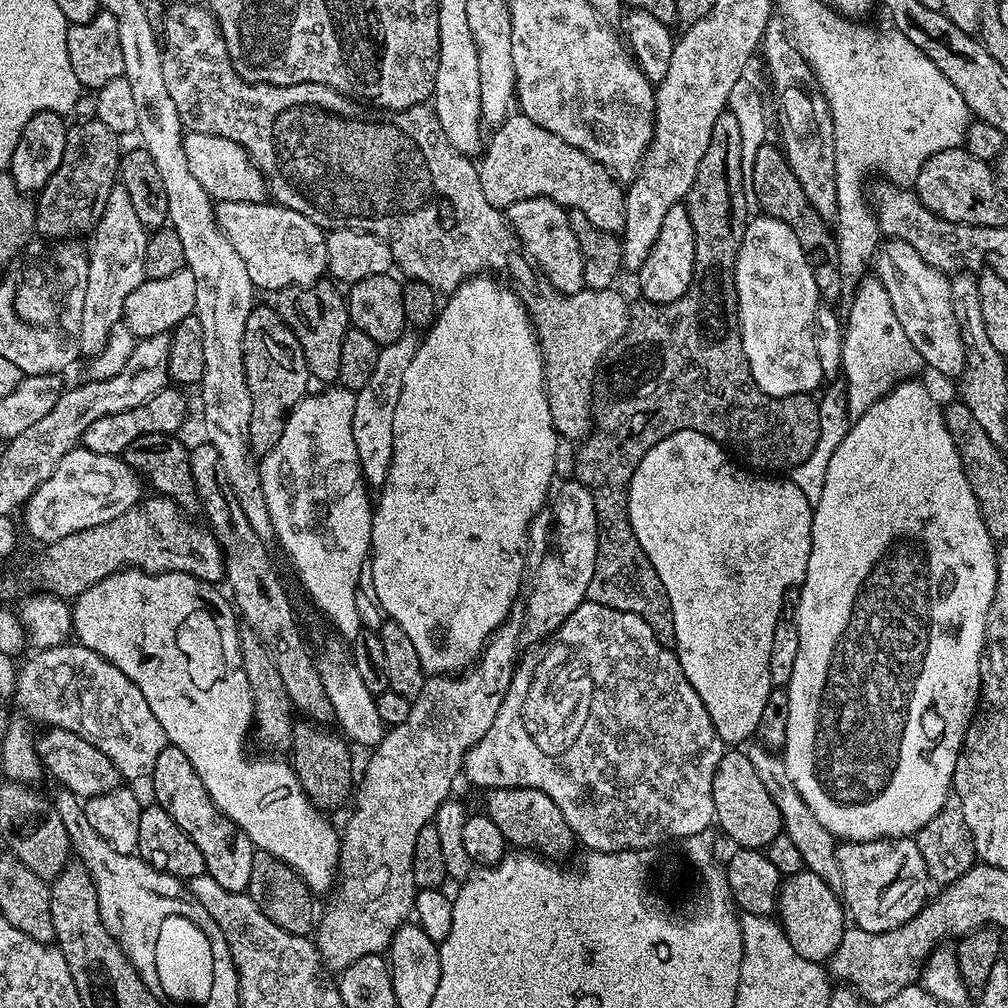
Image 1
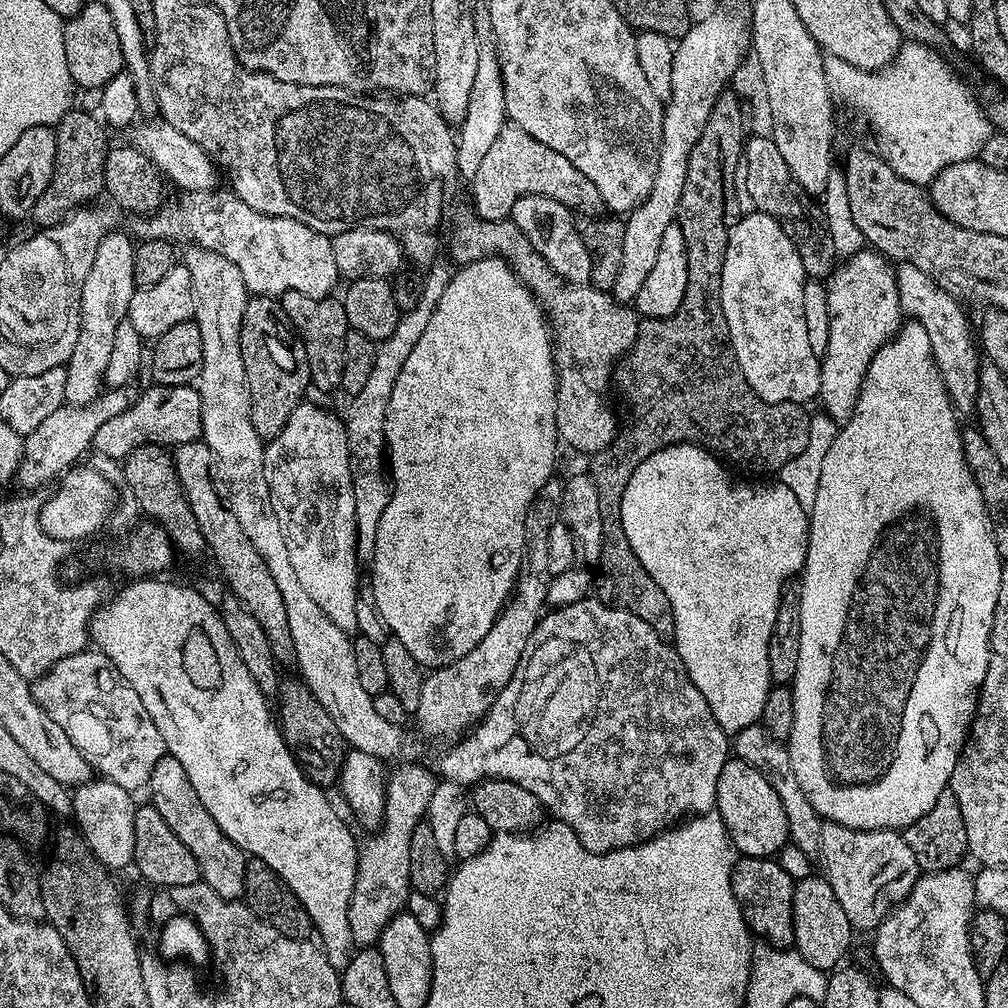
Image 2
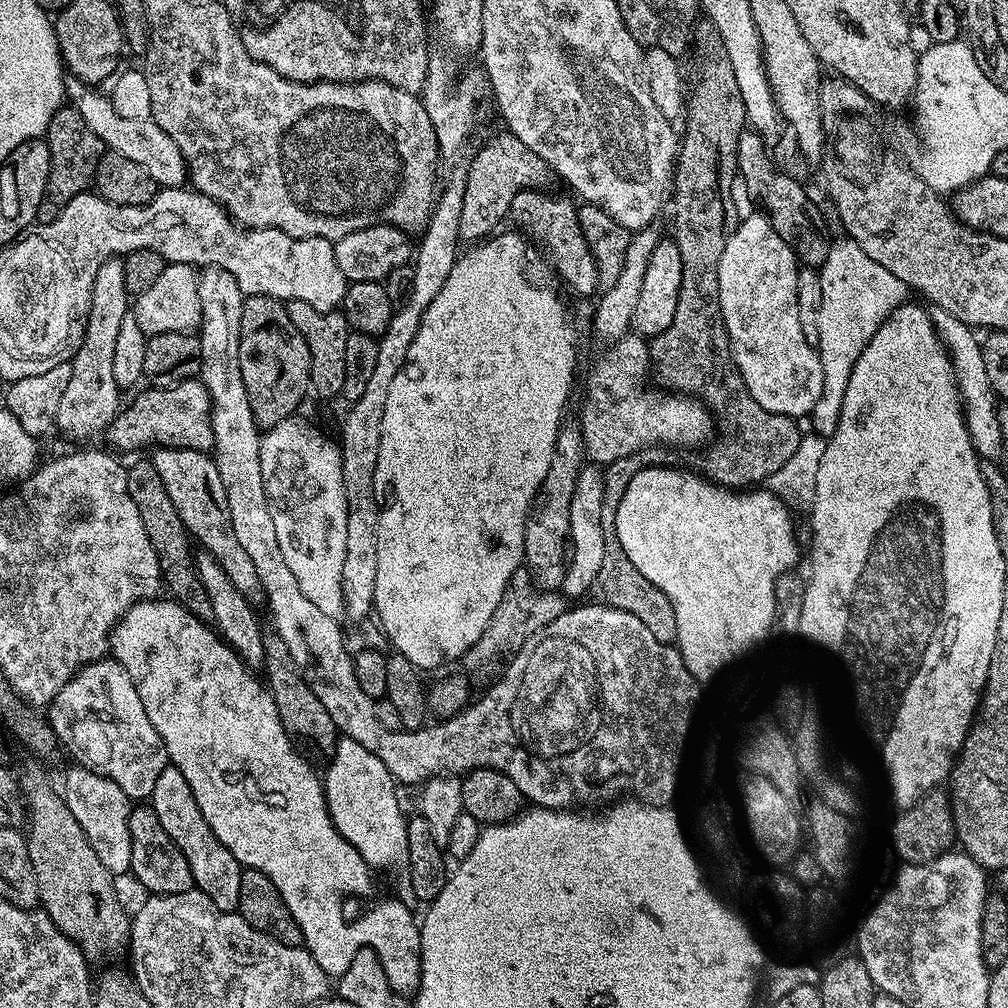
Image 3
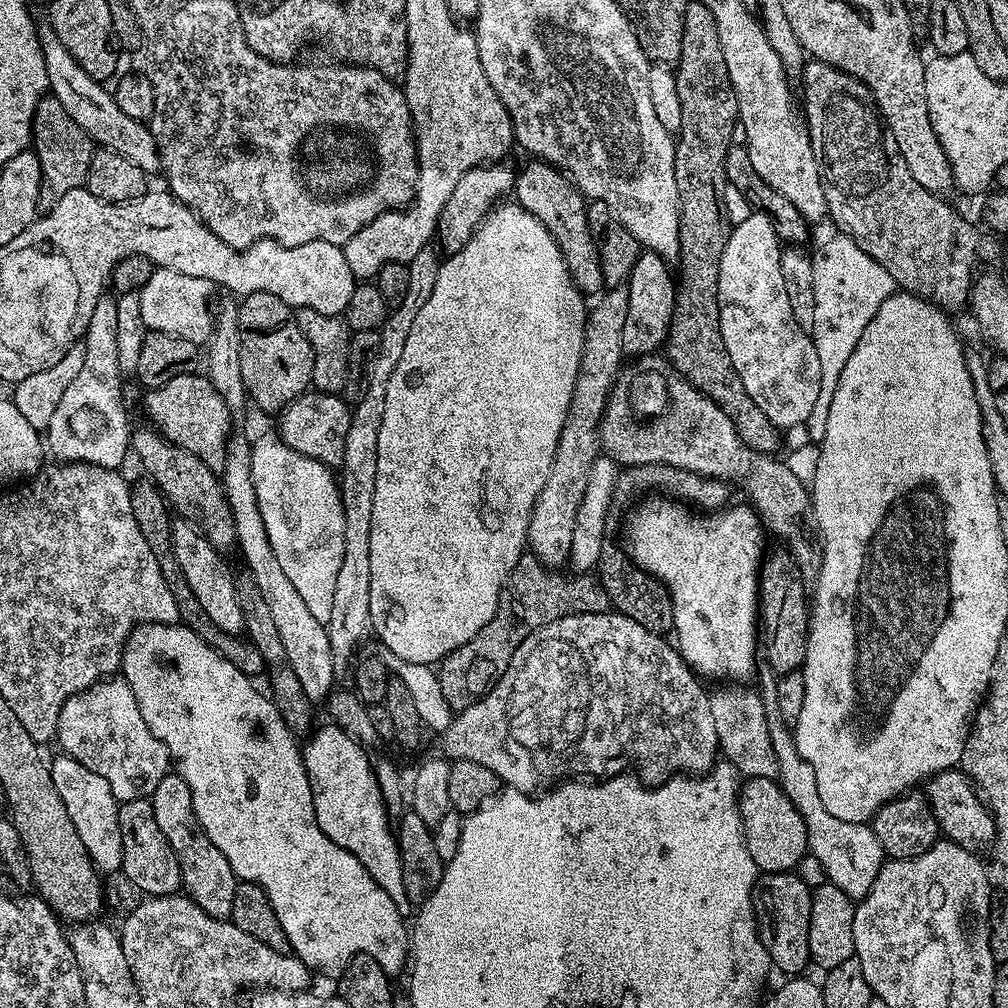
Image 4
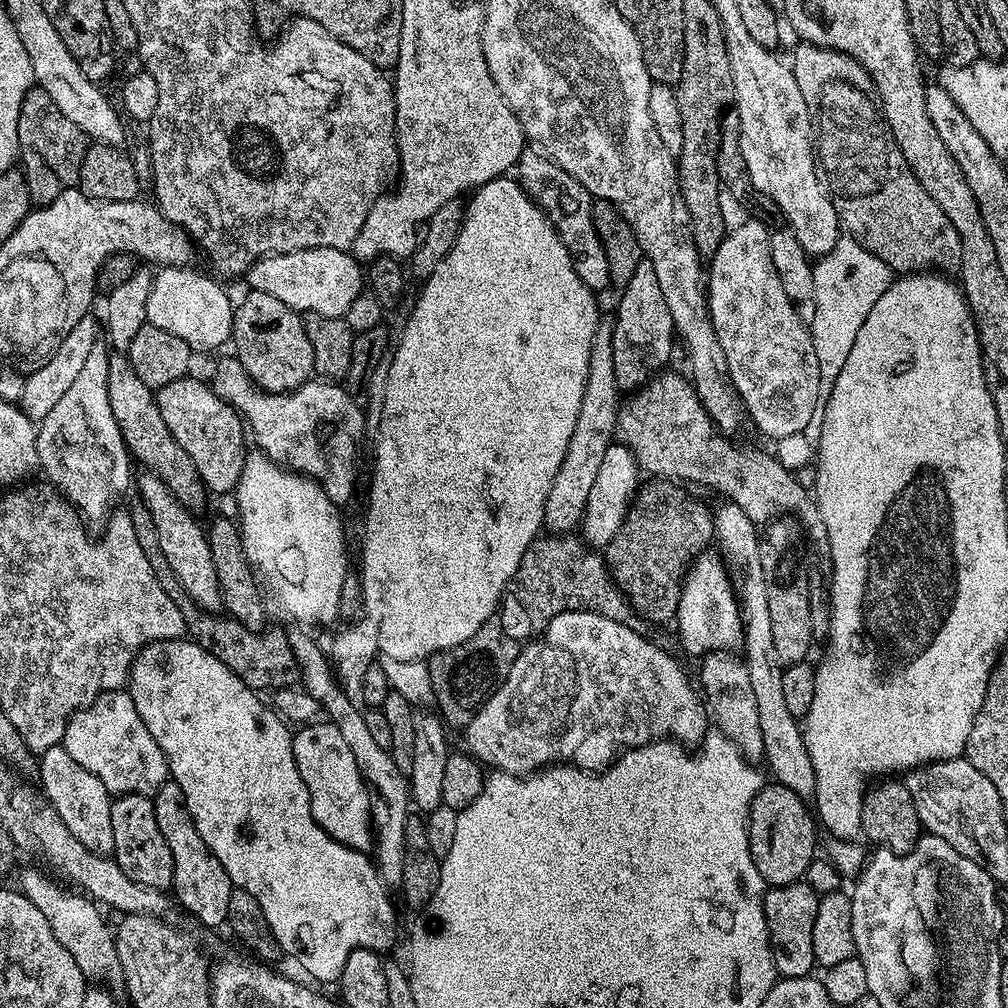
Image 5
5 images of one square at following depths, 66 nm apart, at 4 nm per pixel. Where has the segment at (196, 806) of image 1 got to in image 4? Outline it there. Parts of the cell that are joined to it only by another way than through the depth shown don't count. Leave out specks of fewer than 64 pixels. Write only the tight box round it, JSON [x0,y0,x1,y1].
[150,774,237,920]

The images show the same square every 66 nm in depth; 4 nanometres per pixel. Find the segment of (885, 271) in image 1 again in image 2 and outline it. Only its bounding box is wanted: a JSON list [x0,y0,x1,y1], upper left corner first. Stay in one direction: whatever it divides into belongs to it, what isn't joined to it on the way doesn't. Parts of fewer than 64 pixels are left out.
[894,262,982,414]

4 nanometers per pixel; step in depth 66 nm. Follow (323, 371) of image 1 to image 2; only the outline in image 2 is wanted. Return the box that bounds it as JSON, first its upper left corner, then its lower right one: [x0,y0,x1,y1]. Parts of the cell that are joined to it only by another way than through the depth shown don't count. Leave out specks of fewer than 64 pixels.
[278,292,350,392]

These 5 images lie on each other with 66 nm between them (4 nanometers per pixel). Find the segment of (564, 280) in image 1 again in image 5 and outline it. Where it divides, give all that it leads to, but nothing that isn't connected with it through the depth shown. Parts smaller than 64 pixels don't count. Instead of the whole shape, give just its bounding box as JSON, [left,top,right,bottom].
[514,146,610,293]

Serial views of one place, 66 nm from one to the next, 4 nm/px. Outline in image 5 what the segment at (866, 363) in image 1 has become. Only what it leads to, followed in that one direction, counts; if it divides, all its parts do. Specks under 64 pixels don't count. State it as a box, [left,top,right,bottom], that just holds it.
[804,234,894,445]

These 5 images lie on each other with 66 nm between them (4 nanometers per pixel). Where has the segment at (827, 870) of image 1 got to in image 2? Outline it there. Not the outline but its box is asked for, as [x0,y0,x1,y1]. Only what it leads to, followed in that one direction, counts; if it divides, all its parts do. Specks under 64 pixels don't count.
[730,723,822,857]

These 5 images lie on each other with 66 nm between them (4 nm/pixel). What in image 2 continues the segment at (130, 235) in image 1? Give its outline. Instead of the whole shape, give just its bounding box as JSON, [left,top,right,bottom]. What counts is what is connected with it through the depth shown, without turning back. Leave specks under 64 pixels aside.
[66,231,136,406]

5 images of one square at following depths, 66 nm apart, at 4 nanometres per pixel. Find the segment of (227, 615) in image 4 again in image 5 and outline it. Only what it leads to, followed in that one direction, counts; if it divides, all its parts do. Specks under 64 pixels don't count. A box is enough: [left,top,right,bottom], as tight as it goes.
[138,474,224,614]

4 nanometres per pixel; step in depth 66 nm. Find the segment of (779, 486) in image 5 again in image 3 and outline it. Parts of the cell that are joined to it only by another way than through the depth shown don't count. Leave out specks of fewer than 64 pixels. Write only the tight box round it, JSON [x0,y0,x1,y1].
[578,334,714,465]

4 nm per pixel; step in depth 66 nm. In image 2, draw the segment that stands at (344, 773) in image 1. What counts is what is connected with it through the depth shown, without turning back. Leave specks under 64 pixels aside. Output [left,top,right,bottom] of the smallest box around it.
[274,677,350,790]

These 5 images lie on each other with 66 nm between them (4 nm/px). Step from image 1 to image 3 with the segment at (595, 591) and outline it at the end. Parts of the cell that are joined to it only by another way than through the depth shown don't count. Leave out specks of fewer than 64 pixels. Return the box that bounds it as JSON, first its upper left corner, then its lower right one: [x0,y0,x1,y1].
[598,19,802,644]

